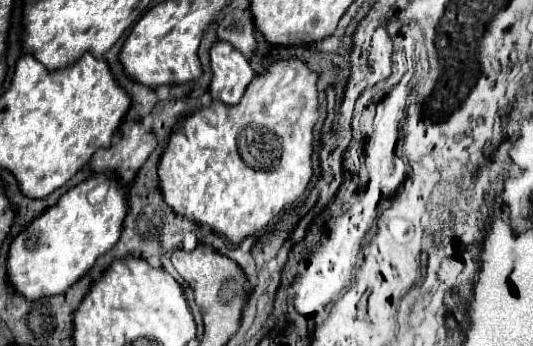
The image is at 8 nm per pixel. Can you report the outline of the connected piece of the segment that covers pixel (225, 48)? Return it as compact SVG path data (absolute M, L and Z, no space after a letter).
M218 42L210 50L212 60L212 84L210 96L224 104L238 104L248 84L254 80L254 70L248 60L228 42Z

